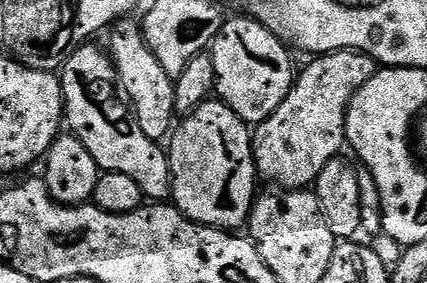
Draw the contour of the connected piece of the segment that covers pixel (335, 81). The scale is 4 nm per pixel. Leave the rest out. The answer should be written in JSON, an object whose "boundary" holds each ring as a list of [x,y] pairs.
{"boundary":[[[343,49],[337,53],[321,53],[313,56],[312,61],[304,70],[295,74],[292,82],[292,90],[286,95],[286,99],[282,99],[282,103],[278,107],[278,111],[274,111],[274,115],[267,117],[261,125],[255,126],[254,132],[252,133],[252,154],[256,160],[256,168],[261,178],[269,177],[272,181],[277,181],[277,186],[283,187],[285,190],[290,189],[302,189],[311,186],[316,180],[316,176],[322,171],[322,167],[326,167],[326,163],[330,163],[330,159],[334,159],[341,152],[340,148],[345,148],[346,145],[346,134],[344,127],[346,125],[346,115],[348,114],[348,104],[352,101],[352,97],[356,92],[363,87],[369,79],[375,75],[378,71],[378,66],[370,55],[365,53],[356,53],[352,49]]]}

